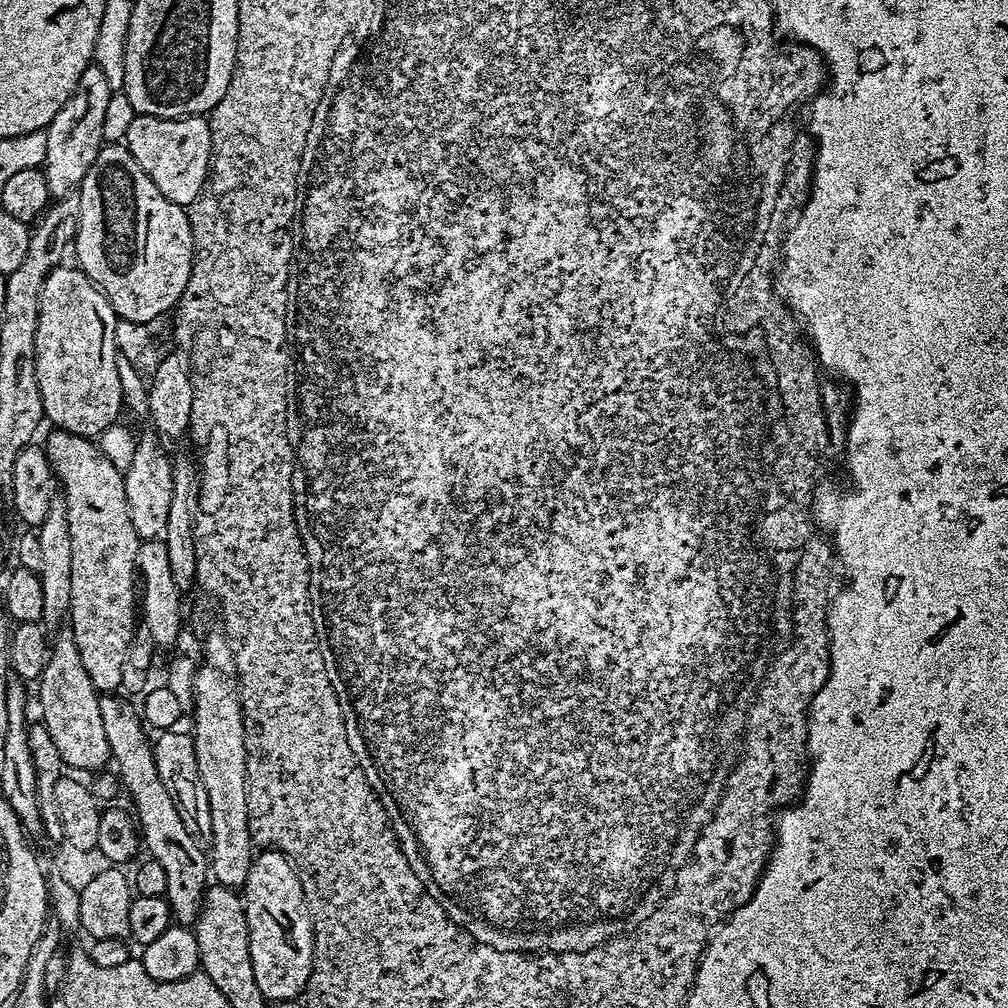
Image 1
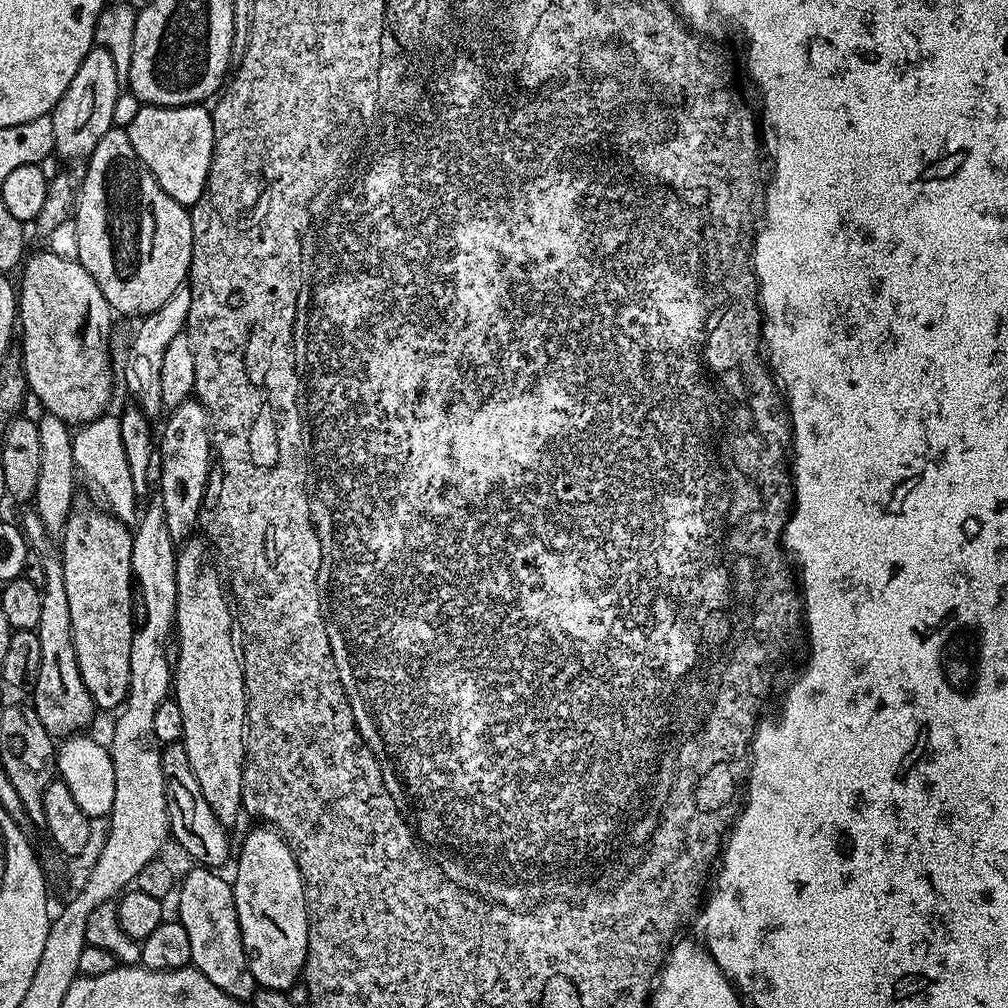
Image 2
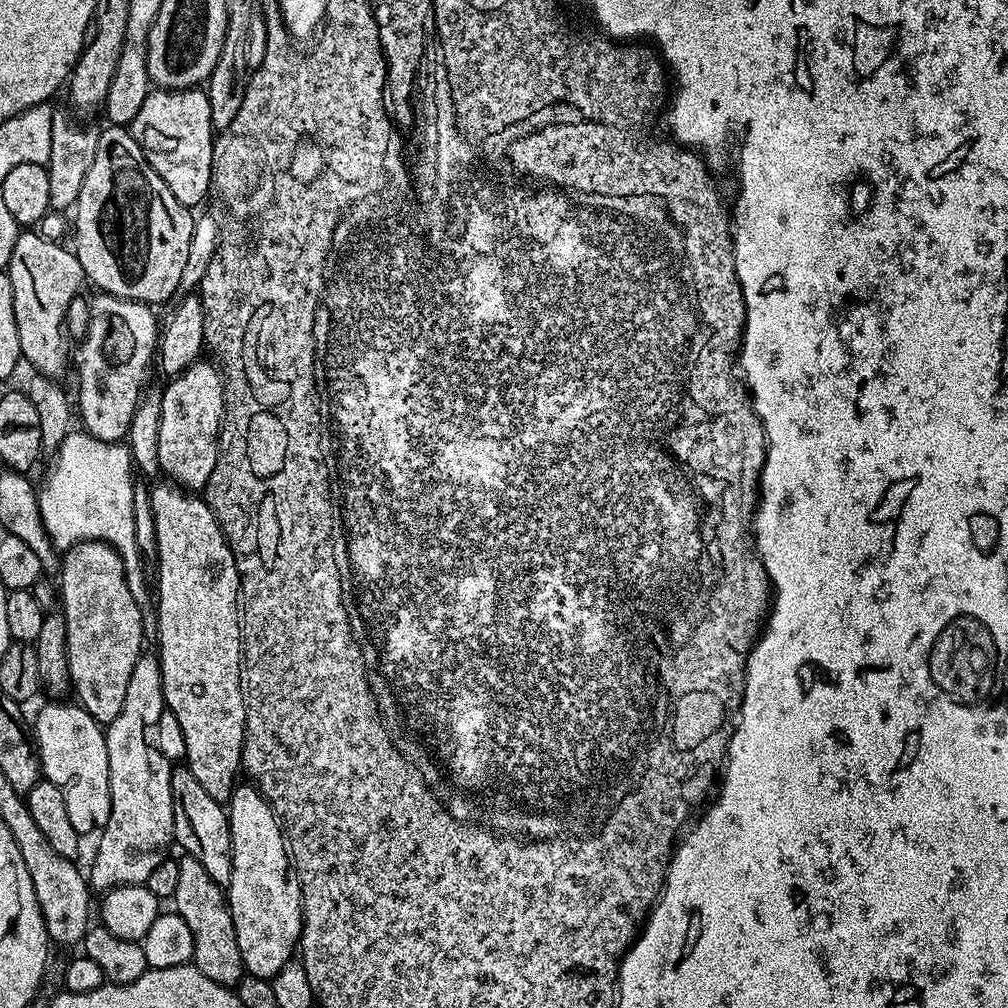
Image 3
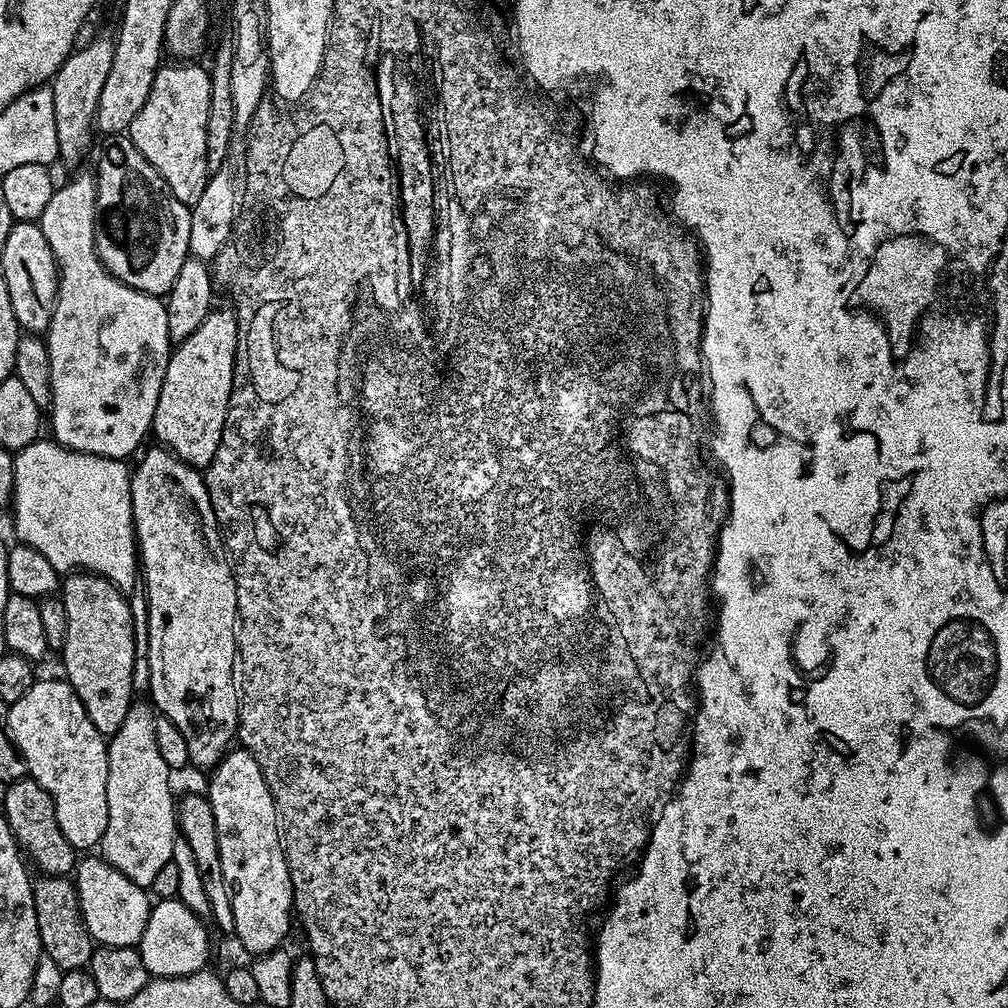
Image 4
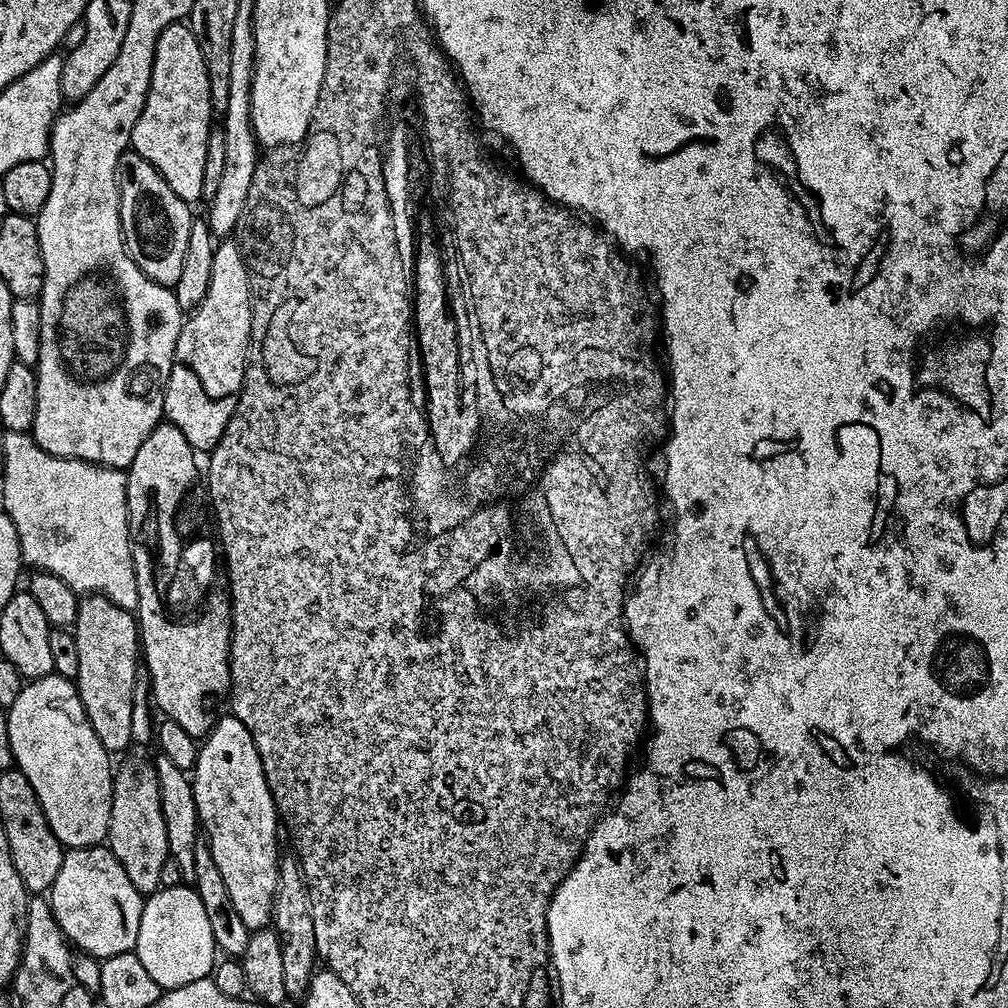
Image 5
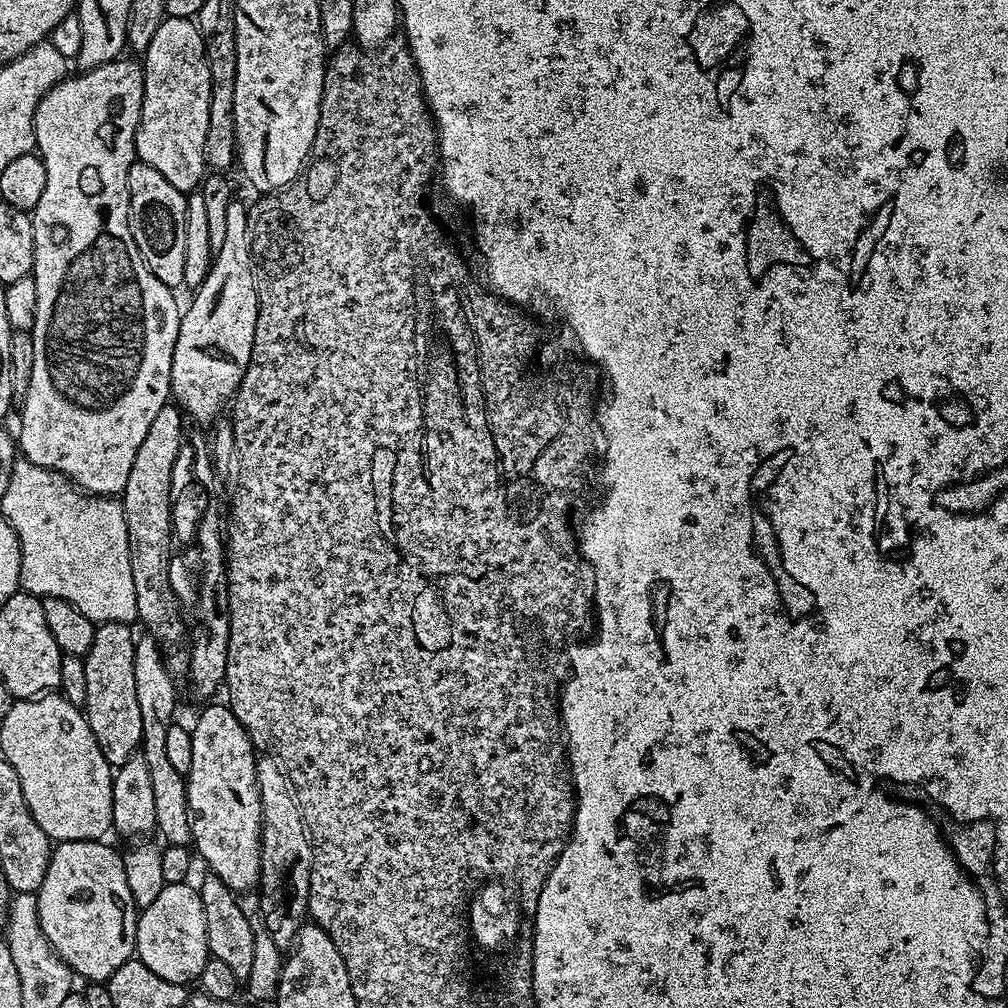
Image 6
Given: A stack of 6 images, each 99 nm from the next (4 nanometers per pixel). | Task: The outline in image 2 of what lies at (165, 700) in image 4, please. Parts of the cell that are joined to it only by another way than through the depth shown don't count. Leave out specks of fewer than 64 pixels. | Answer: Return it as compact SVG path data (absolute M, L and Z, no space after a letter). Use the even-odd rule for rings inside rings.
M189 538L179 545L176 553L174 643L178 647L178 658L174 663L171 691L178 702L178 710L182 710L182 743L186 750L186 758L190 758L190 770L194 770L198 786L202 786L202 798L210 802L210 810L214 810L214 814L225 826L232 826L236 815L241 815L242 812L248 715L248 695L244 693L244 665L238 655L237 641L236 644L232 641L232 632L234 636L234 612L226 595L226 584L222 579L221 569L209 545L203 539Z

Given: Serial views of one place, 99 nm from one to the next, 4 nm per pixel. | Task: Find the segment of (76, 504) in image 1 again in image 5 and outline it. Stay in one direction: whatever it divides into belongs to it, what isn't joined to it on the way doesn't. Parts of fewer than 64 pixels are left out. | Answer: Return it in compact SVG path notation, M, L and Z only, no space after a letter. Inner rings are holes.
M88 594L80 600L74 625L78 642L78 674L74 681L86 718L109 754L132 744L131 715L135 676L142 656L138 621L127 608L119 608L105 596Z

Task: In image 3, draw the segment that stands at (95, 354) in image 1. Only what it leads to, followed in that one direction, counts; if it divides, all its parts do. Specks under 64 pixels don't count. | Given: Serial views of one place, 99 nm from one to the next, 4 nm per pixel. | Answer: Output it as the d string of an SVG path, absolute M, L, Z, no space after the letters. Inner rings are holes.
M24 230L19 233L17 241L14 242L13 256L10 258L6 271L10 278L10 290L12 291L12 297L14 298L14 318L16 319L16 325L18 326L18 338L20 339L20 354L25 361L29 360L33 364L35 371L41 376L51 376L53 378L60 378L60 375L64 371L69 371L70 368L70 348L68 352L68 340L64 337L64 319L68 316L68 307L72 304L72 299L80 292L80 287L85 287L86 277L82 266L78 262L75 251L71 247L63 248L63 243L55 240L48 239L47 236L40 235L36 230Z

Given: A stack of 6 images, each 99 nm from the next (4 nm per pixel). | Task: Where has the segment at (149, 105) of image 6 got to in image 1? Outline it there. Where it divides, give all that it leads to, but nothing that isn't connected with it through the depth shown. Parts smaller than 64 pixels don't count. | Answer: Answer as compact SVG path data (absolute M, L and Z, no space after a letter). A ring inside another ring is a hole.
M136 115L126 130L123 143L130 150L134 162L158 186L170 202L190 206L200 197L204 180L208 177L208 161L212 158L212 131L204 116L179 116L171 120L161 116Z

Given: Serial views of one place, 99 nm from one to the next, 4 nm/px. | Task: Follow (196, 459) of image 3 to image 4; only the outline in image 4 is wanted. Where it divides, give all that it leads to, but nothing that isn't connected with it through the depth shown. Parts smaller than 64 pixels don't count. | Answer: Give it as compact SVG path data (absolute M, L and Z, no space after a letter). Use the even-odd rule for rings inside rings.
M213 307L208 313L206 322L190 334L181 344L175 345L174 351L168 357L166 374L162 382L162 390L158 394L158 406L152 419L153 437L157 436L159 443L167 448L179 460L184 460L197 470L207 469L212 459L218 454L218 446L222 438L224 423L228 417L228 403L234 382L236 369L236 314L231 307Z

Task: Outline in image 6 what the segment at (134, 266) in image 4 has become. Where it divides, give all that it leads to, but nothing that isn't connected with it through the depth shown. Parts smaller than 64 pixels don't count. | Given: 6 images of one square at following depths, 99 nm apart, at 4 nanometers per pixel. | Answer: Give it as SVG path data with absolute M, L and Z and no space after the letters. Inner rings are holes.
M139 162L130 166L128 179L132 237L148 264L148 269L170 289L176 290L184 283L182 269L186 262L186 206L185 193L174 190L158 170Z

